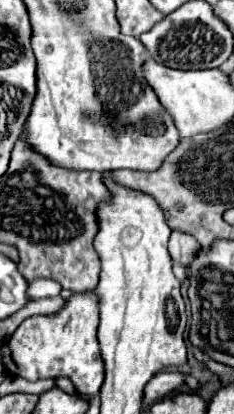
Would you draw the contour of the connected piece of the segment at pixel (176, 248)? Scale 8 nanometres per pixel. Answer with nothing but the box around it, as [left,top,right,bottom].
[169,230,199,268]

